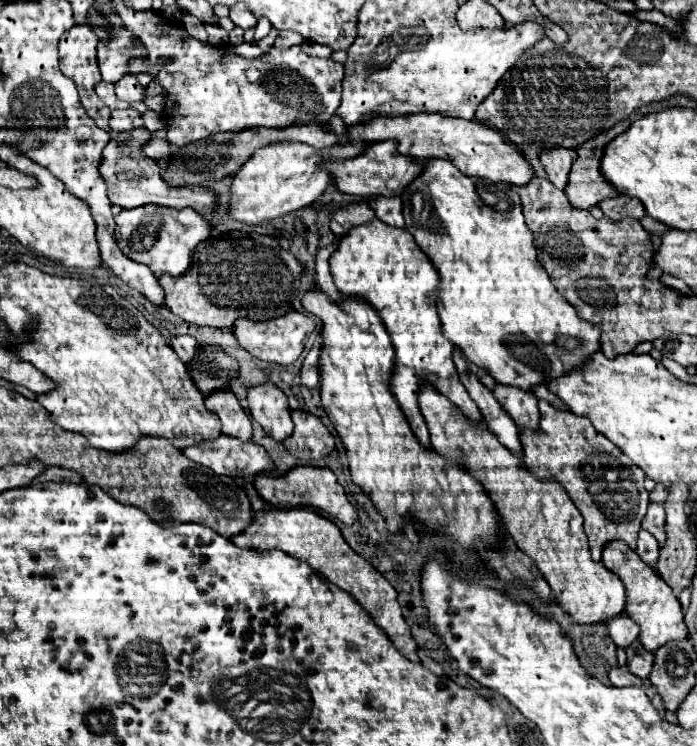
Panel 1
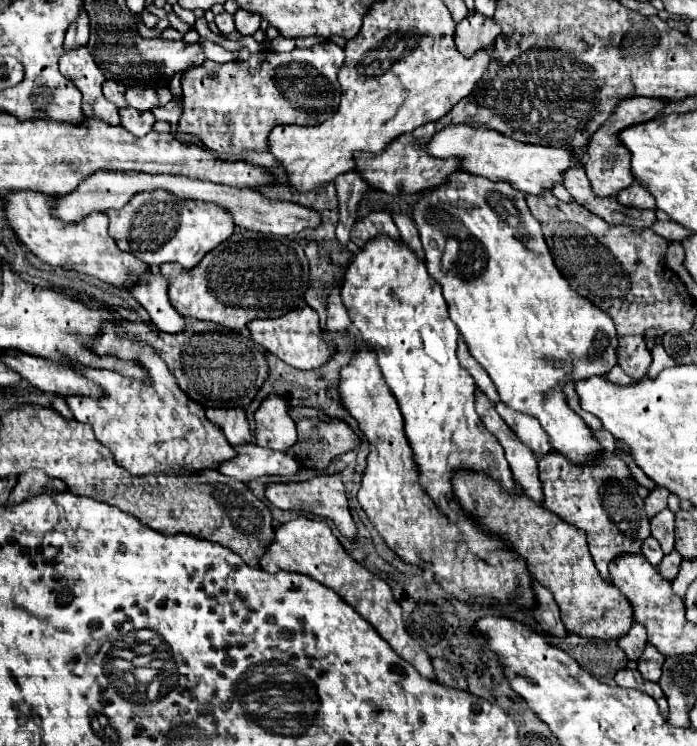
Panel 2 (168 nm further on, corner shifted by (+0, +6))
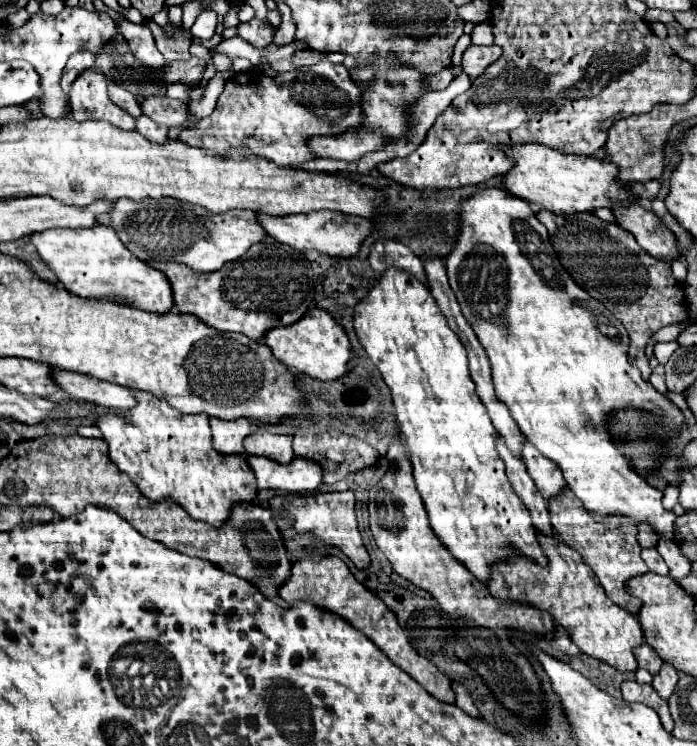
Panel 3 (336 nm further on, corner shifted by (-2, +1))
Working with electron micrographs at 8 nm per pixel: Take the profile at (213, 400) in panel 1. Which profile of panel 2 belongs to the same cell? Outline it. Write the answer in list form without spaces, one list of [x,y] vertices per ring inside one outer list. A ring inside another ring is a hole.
[[[241,408],[207,410],[207,418],[209,418],[209,422],[217,424],[223,430],[223,434],[231,446],[253,442],[253,432],[251,432],[247,416]]]

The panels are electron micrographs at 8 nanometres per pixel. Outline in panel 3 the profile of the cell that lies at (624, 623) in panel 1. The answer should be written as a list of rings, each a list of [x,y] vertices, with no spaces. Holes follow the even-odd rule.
[[[643,643],[643,645],[639,645],[639,647],[635,647],[635,659],[637,659],[637,663],[639,663],[639,667],[643,667],[643,669],[647,669],[649,673],[657,673],[659,671],[659,667],[661,667],[661,657],[647,645],[647,643]]]

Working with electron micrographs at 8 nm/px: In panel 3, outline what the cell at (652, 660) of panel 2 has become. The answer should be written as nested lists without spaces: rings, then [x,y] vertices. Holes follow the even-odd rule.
[[[663,663],[659,673],[653,675],[653,683],[651,685],[659,693],[661,699],[669,699],[673,689],[675,689],[677,679],[679,679],[679,673],[675,671],[675,667],[671,667],[671,663]]]

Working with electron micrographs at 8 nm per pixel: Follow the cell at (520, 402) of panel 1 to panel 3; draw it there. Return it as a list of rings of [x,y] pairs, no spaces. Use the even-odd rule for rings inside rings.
[[[523,441],[523,461],[525,461],[527,471],[533,477],[537,489],[541,491],[541,495],[545,499],[555,497],[559,493],[559,489],[565,485],[565,479],[563,479],[563,473],[559,471],[559,467],[555,467],[555,463],[551,463],[547,457],[543,457],[527,441]]]

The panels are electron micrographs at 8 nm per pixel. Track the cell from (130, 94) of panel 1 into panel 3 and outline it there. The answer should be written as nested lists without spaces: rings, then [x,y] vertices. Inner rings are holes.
[[[153,95],[143,99],[141,103],[141,111],[153,119],[159,125],[171,127],[171,125],[183,125],[189,127],[189,117],[187,117],[187,105],[169,97],[161,97],[161,95]]]

